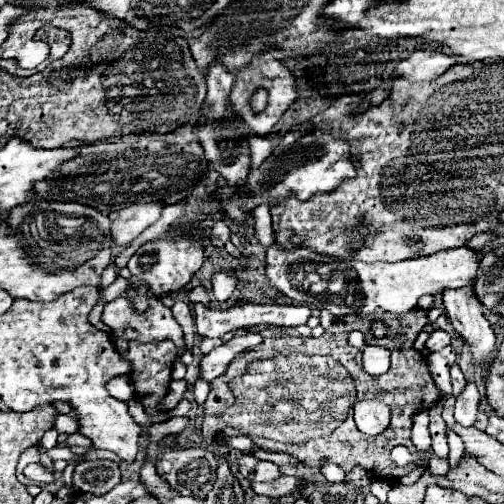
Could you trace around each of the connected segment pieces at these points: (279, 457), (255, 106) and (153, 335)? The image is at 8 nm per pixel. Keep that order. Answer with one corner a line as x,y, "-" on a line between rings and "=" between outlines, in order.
259,449
259,451
255,451
255,455
257,455
259,459
273,461
275,465
299,465
299,463
301,463
299,459
295,459
295,457
293,457
293,455
289,455
289,453
271,453
271,451
=
257,89
253,95
251,95
251,109
253,109
253,113
261,113
261,111
265,111
265,107
267,107
267,89
=
129,291
129,293
123,293
123,295
119,295
115,301
107,303
107,305
105,305
105,309
103,309
101,319
103,319
103,323
113,331
113,337
121,337
121,339
125,339
125,341
131,341
131,339
135,339
135,341
171,339
171,341
175,343
175,347
177,347
177,357
181,357
181,355
185,353
183,331
181,331
181,325
173,319
171,309
169,309
169,307
165,307
165,305
161,303
161,299
157,299
157,297
149,295
149,299
147,299
147,301
149,301
147,311
139,313
139,311
133,307
133,301
131,301
131,299
133,299
131,291

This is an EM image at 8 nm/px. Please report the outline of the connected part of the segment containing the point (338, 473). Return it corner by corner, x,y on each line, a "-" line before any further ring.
323,463
321,465
321,473
325,475
325,479
327,481
331,481
331,483
341,483
341,481
345,481
345,471
341,471
337,465
333,465
333,463

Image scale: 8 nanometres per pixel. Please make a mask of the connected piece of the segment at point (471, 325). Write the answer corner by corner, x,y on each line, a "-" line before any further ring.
473,287
445,289
443,305
453,329
465,341
473,363
477,367
485,367
485,363
489,363
489,355
495,355
495,331
483,317
481,305
473,295

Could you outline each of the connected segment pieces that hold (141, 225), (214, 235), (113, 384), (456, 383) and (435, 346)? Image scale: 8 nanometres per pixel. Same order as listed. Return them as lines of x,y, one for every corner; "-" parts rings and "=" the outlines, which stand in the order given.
157,201
157,203
133,203
125,209
109,213
113,221
111,233
117,245
127,247
143,229
147,229
151,223
155,223
161,217
163,209
165,203
=
217,221
211,227
211,241
213,241
213,245
223,247
229,241
229,237
231,237
231,231
229,231
229,227
223,221
=
127,374
114,377
106,385
108,393
110,395
115,395
115,399
129,401
129,399
133,397
133,387
128,380
=
457,363
451,367
451,383
453,383
453,395
459,395
463,385
465,385
465,377
463,377
463,373
461,373
=
435,329
433,333
431,333
431,337
427,339
427,343
425,343
425,347
429,349
429,351
439,351
441,347
445,347
445,345
449,345
449,335
445,333
445,331
441,331
441,329

